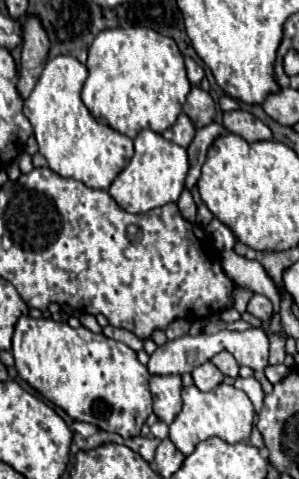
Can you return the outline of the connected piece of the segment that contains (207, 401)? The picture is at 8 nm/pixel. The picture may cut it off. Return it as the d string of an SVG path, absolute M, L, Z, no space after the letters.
M218 384L214 390L202 392L196 386L188 386L182 390L182 402L184 406L180 414L170 424L170 440L184 456L190 456L198 442L212 436L218 436L230 444L248 442L254 424L254 406L248 396L244 396L244 392L240 392L238 388L230 384Z

